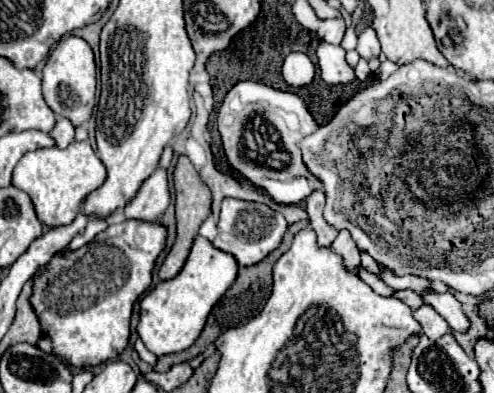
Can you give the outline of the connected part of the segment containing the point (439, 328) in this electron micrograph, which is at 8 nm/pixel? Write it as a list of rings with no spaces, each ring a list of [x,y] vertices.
[[[426,304],[424,308],[414,310],[414,316],[416,316],[416,320],[420,322],[422,332],[424,332],[432,342],[438,340],[440,336],[444,336],[444,334],[450,332],[448,322],[446,322],[432,306],[428,306],[428,304]]]

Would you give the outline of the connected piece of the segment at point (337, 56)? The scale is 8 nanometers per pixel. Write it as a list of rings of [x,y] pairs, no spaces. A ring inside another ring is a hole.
[[[320,42],[316,56],[318,56],[320,76],[326,84],[346,84],[356,78],[354,70],[348,66],[348,62],[344,58],[346,52],[342,46]]]

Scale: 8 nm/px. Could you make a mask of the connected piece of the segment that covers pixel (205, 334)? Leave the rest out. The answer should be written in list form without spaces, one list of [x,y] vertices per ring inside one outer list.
[[[300,220],[300,222],[296,222],[296,224],[292,224],[290,228],[288,228],[288,232],[286,232],[286,236],[284,236],[284,240],[282,240],[282,244],[270,254],[270,256],[266,256],[260,264],[254,264],[254,266],[248,266],[248,268],[240,268],[238,270],[238,278],[236,278],[236,282],[232,284],[232,288],[220,298],[220,302],[214,306],[214,310],[210,312],[210,316],[208,316],[208,322],[206,322],[206,326],[204,326],[204,330],[202,330],[202,334],[200,334],[200,338],[190,346],[190,348],[186,348],[184,352],[176,352],[176,354],[168,354],[168,356],[160,356],[158,358],[158,364],[154,366],[154,370],[156,372],[168,372],[174,364],[180,364],[180,362],[190,362],[192,358],[196,358],[198,354],[202,354],[224,330],[228,330],[228,328],[234,328],[234,326],[242,326],[242,324],[246,324],[248,320],[250,320],[250,308],[252,308],[252,318],[264,308],[264,304],[266,304],[266,300],[270,298],[270,292],[272,292],[272,268],[274,268],[274,264],[276,264],[276,260],[290,248],[290,244],[292,244],[292,240],[294,240],[294,236],[302,230],[302,228],[306,228],[308,226],[308,220]]]

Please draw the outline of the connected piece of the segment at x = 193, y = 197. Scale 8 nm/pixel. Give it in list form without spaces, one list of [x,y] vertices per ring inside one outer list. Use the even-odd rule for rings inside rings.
[[[178,156],[178,164],[176,164],[176,170],[174,170],[174,188],[176,188],[176,224],[178,224],[178,236],[176,236],[176,242],[170,250],[170,254],[166,256],[158,276],[160,280],[172,280],[184,266],[188,254],[190,254],[190,248],[192,248],[192,242],[198,234],[198,228],[200,224],[208,218],[208,214],[212,212],[212,194],[210,194],[210,188],[200,180],[196,168],[192,166],[192,162],[186,158],[186,156]]]

